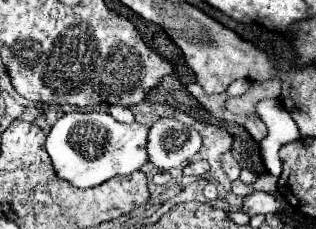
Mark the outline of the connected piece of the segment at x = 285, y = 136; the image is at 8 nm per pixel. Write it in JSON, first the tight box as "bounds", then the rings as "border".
{"bounds":[256,99,300,177],"border":[[[264,99],[262,103],[256,105],[256,113],[268,127],[268,137],[260,143],[264,165],[274,177],[280,177],[282,167],[278,149],[294,139],[300,139],[300,131],[292,117],[282,109],[278,99]]]}

